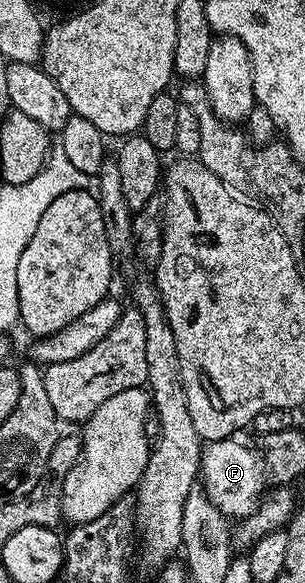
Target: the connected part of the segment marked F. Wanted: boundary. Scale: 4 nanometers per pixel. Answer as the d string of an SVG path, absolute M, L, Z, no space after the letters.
M231 437L203 446L200 487L212 501L212 505L220 509L220 513L240 521L258 507L264 495L262 486L267 486L268 476L259 452L254 452L252 448L237 443L238 441Z

